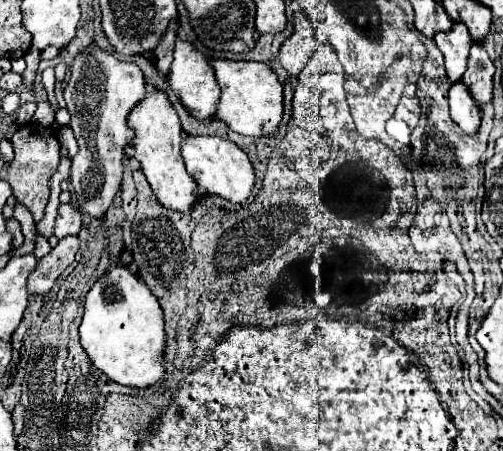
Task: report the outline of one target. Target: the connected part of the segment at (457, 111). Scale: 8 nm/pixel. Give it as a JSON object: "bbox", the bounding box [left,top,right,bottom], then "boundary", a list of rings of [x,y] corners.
{"bbox":[450,80,480,134],"boundary":[[[462,80],[450,84],[450,118],[466,134],[476,134],[476,130],[480,126],[478,104],[474,102],[470,90],[466,88],[466,84]]]}

